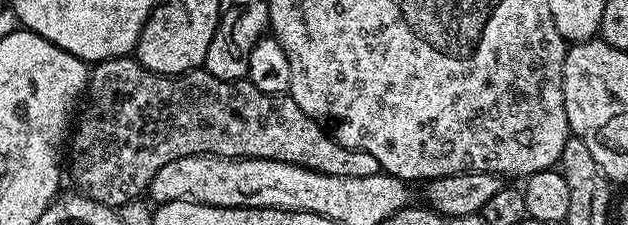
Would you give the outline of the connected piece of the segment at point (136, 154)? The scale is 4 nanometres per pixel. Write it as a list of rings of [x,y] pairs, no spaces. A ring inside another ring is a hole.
[[[132,56],[95,63],[79,118],[70,138],[75,189],[113,208],[139,199],[162,164],[195,154],[280,160],[330,176],[381,173],[370,152],[338,144],[290,96],[267,94],[247,80],[218,80],[203,68],[177,76],[155,74]]]

